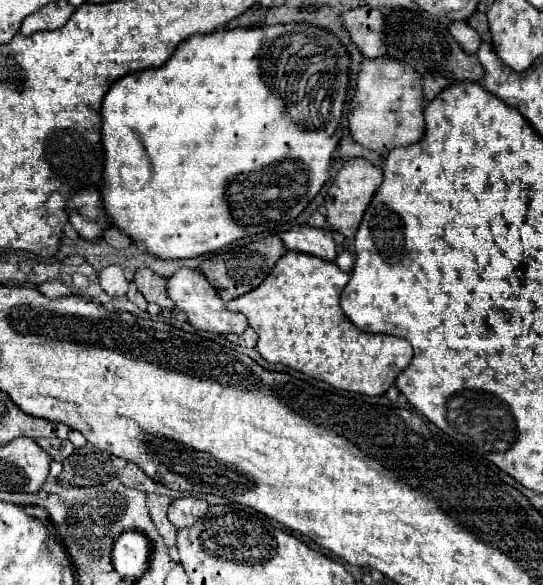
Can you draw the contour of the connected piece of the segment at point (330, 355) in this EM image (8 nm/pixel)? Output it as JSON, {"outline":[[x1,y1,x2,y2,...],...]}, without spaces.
{"outline":[[288,251,258,289,228,301,226,307,246,315,248,325,258,333,256,349,268,363,288,365,336,389,382,395,410,363,412,347,394,335,364,333,344,317,338,299,348,277,334,261]]}

